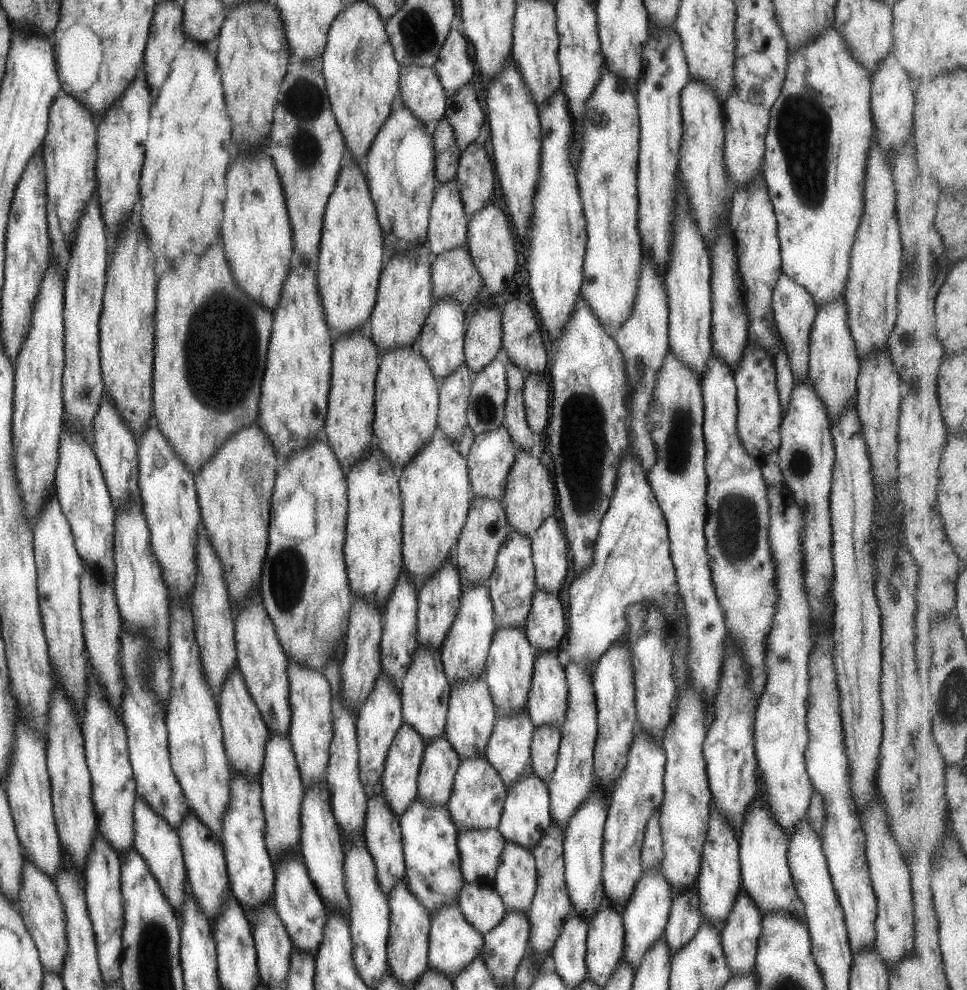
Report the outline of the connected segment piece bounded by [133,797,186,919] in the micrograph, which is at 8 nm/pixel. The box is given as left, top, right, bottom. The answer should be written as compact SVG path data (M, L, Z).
M135 797L135 804L133 805L133 847L137 851L137 854L145 860L149 872L157 880L163 896L167 898L167 902L171 904L175 916L179 919L179 906L185 900L183 882L186 879L179 837L176 830L173 830L165 822L165 818L161 818L159 814L155 814L147 806L147 802L143 802L141 798L137 797Z

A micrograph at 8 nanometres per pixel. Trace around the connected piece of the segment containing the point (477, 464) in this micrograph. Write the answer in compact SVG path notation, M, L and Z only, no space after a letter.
M502 424L499 428L474 435L473 442L466 456L466 465L473 496L483 496L491 500L501 501L504 493L505 476L515 462L516 445L509 438L509 432Z

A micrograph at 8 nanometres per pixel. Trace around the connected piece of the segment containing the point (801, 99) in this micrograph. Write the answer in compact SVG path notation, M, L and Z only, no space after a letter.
M833 23L828 24L823 32L819 32L813 40L805 42L803 46L799 46L797 50L788 52L786 56L785 78L781 92L777 96L777 100L773 102L771 110L769 110L769 122L767 132L764 136L764 155L761 168L763 168L763 178L765 179L765 190L769 194L771 206L776 218L776 234L779 244L779 256L781 256L781 272L785 273L791 280L800 284L809 296L813 298L813 304L819 308L821 304L827 304L835 298L844 298L845 282L847 282L847 272L849 272L849 252L855 240L855 230L859 226L861 213L863 212L863 176L865 176L865 160L867 160L867 152L869 152L869 142L871 135L874 134L874 126L870 111L870 74L851 56L843 36L833 28Z

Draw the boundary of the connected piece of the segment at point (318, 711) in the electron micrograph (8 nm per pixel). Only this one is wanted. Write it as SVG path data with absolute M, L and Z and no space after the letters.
M288 660L289 708L291 710L288 738L301 778L302 788L317 782L326 782L325 773L329 758L329 742L333 738L333 716L331 716L331 686L325 677L309 670L295 660Z

